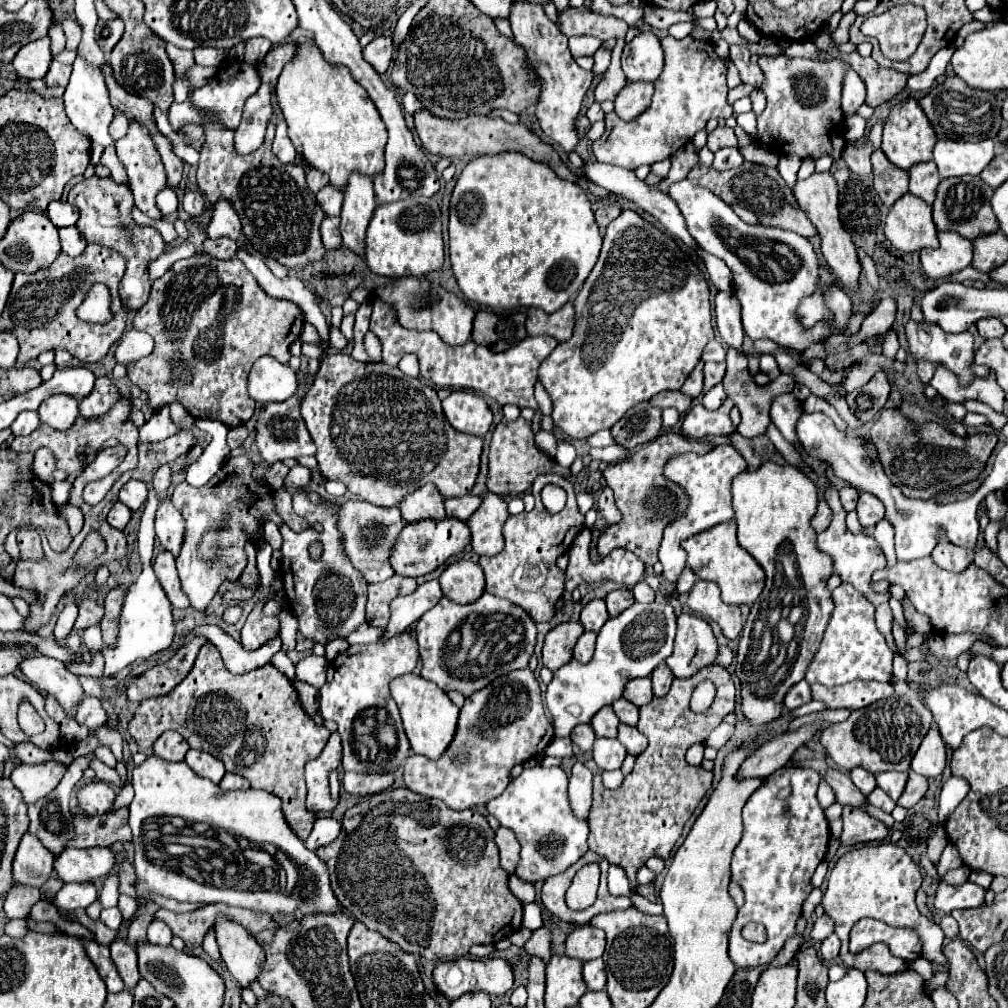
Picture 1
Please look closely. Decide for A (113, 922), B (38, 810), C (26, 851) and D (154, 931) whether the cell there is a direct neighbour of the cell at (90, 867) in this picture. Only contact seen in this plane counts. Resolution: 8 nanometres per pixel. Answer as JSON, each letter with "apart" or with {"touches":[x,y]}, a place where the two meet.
{"A":"apart","B":{"touches":[61,852]},"C":{"touches":[52,866]},"D":"apart"}

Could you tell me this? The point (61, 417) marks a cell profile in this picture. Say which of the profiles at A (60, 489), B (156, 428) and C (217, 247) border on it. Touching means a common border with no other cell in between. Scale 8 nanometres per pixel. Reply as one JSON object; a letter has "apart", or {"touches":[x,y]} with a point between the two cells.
{"A":"apart","B":"apart","C":"apart"}

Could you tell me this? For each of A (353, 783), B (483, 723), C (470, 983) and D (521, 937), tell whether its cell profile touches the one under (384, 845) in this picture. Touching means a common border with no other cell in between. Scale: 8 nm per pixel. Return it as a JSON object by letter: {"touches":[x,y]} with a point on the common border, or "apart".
{"A":{"touches":[374,794]},"B":{"touches":[438,798]},"C":{"touches":[459,957]},"D":{"touches":[514,931]}}

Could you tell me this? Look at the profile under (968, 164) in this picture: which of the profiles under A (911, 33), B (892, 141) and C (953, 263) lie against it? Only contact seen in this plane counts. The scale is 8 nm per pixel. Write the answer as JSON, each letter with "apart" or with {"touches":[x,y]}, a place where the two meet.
{"A":"apart","B":{"touches":[932,150]},"C":"apart"}

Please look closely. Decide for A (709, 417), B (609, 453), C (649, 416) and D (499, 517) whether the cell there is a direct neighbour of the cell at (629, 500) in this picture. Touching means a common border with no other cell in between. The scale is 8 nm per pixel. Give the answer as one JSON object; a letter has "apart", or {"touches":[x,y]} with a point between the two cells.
{"A":{"touches":[688,436]},"B":{"touches":[617,460]},"C":{"touches":[647,442]},"D":"apart"}

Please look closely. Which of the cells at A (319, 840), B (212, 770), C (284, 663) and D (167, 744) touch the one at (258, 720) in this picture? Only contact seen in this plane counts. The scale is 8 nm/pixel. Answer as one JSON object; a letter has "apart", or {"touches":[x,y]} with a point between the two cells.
{"A":{"touches":[311,829]},"B":{"touches":[211,754]},"C":{"touches":[282,672]},"D":{"touches":[176,732]}}

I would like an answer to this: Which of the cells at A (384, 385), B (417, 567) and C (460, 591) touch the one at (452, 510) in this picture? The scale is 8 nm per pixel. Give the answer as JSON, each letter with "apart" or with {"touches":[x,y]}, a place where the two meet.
{"A":{"touches":[456,496]},"B":{"touches":[456,518]},"C":"apart"}

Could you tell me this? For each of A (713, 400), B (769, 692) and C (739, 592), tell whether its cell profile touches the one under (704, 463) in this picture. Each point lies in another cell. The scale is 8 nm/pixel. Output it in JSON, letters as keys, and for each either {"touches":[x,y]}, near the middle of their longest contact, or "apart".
{"A":"apart","B":{"touches":[731,493]},"C":{"touches":[699,532]}}

